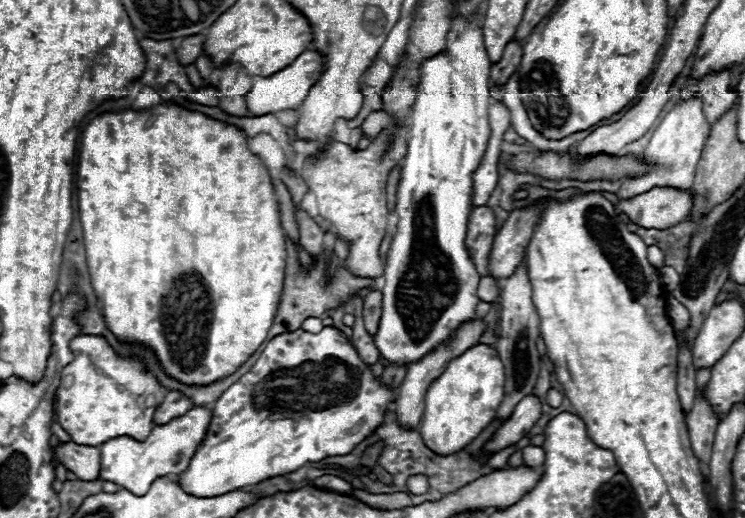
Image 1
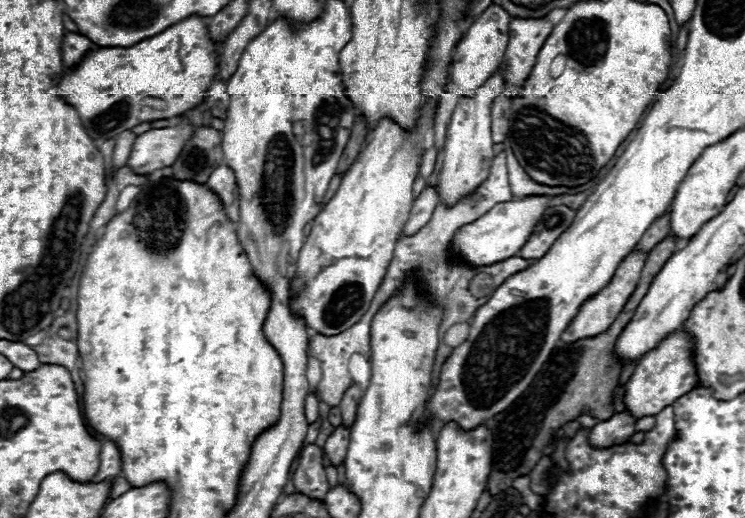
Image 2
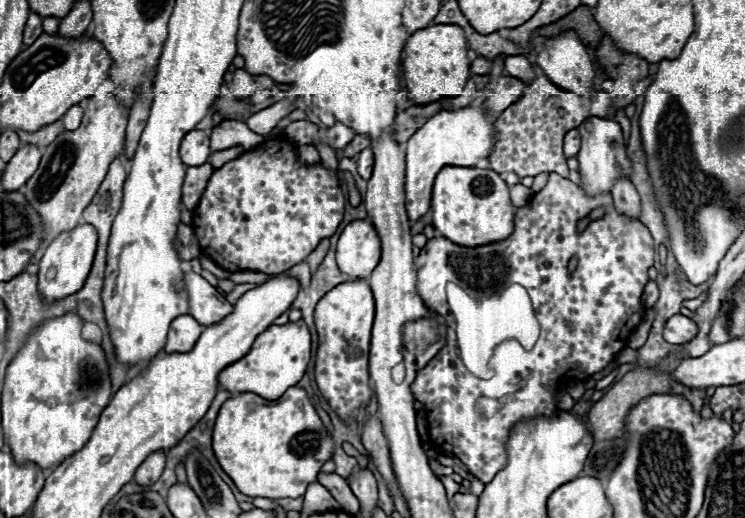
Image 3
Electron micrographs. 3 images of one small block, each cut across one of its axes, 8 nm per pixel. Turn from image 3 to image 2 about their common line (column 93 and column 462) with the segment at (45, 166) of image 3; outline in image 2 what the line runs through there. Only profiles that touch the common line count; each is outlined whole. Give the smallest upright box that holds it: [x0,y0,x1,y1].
[436,70,504,208]

